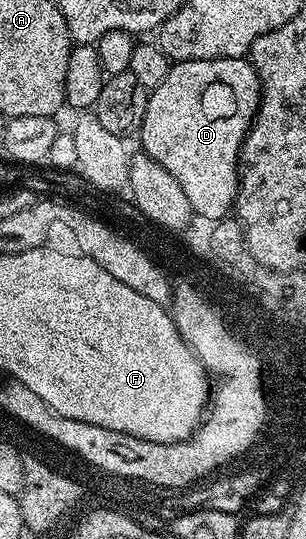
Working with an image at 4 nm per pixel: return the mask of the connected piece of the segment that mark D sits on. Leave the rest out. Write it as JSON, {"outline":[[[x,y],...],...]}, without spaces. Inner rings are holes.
{"outline":[[[244,58],[217,60],[182,60],[173,63],[166,78],[148,94],[146,114],[138,139],[143,155],[154,158],[182,186],[193,213],[222,220],[233,211],[236,189],[240,187],[240,148],[248,137],[248,129],[260,109],[260,79]]]}

